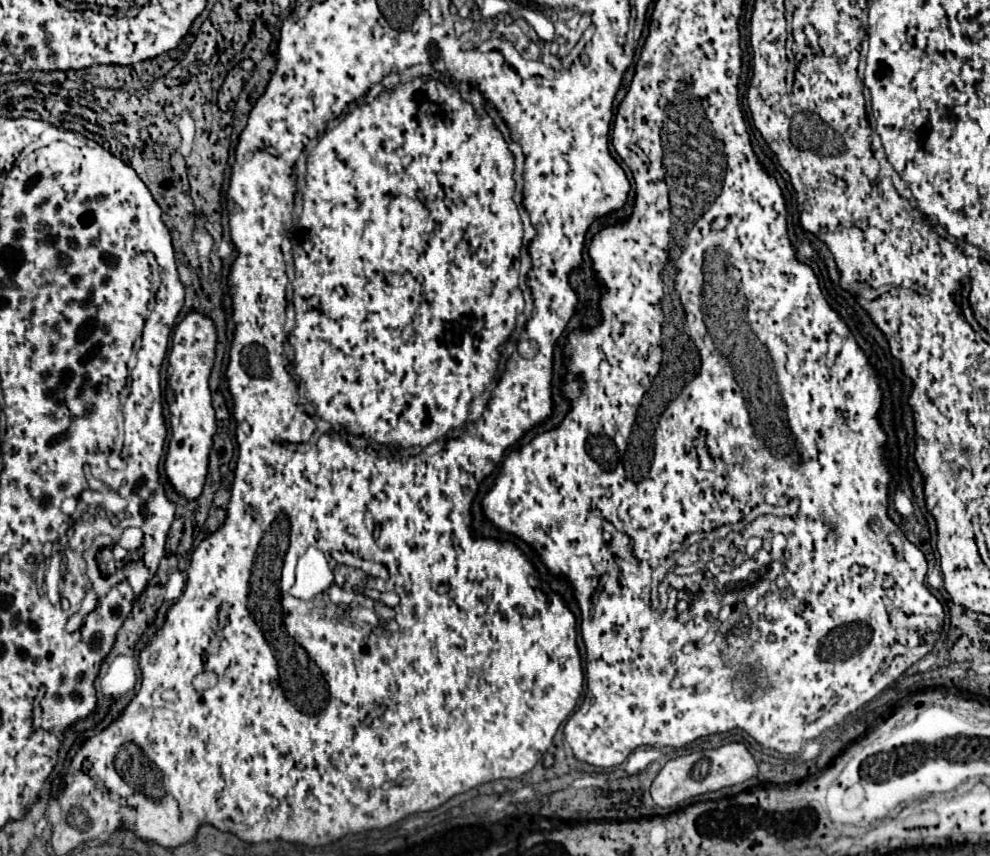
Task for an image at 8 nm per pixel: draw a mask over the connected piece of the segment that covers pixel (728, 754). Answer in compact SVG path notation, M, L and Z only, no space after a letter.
M735 741L735 743L715 747L715 749L695 751L695 753L681 755L681 757L667 761L667 765L659 771L659 775L655 777L651 785L651 795L659 807L677 807L691 797L743 783L755 775L757 775L755 757L749 753L749 749L743 743Z

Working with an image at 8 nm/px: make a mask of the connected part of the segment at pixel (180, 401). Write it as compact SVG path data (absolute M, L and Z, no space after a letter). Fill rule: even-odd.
M189 313L173 333L173 347L169 353L169 387L175 393L173 403L169 403L171 411L171 441L165 457L165 475L173 489L187 501L195 501L205 485L209 449L213 445L215 433L215 411L211 407L211 391L209 391L209 373L215 359L215 343L217 333L211 319Z

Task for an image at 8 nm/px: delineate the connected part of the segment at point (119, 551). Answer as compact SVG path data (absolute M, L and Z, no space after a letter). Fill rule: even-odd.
M115 543L113 547L103 547L97 553L97 563L104 576L115 573L126 562L126 559L126 550L119 543Z

